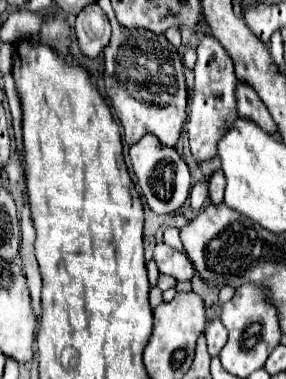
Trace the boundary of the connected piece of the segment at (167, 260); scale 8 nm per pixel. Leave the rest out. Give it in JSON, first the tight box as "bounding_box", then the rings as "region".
{"bounding_box":[154,243,194,281],"region":[[[158,243],[154,247],[154,261],[156,261],[160,273],[172,275],[178,281],[190,281],[194,275],[194,265],[188,259],[188,255],[184,251],[168,247],[166,243]]]}

